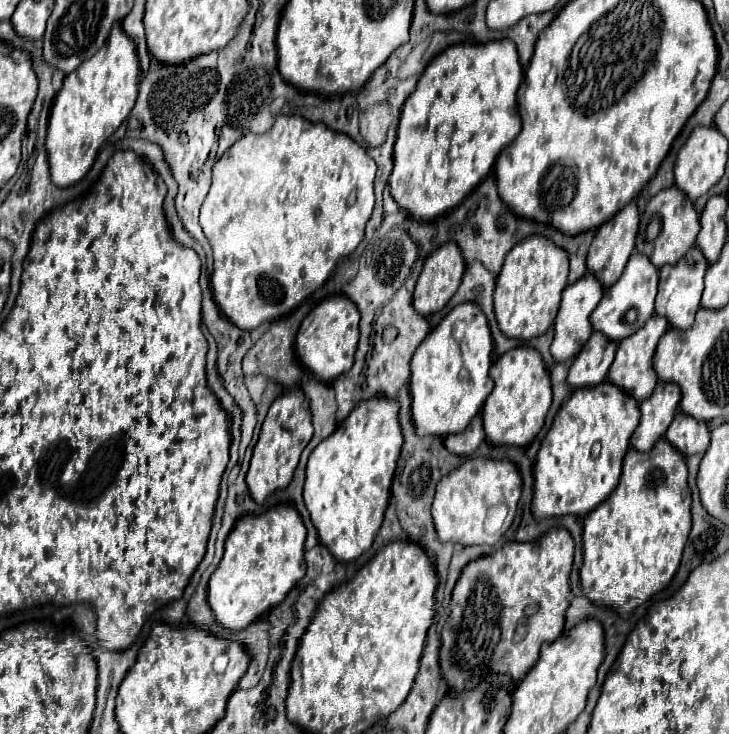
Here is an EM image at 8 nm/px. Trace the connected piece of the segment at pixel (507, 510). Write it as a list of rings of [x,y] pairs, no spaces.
[[[475,457],[451,471],[437,485],[431,515],[439,541],[461,545],[495,545],[511,525],[521,497],[519,469],[509,461]]]

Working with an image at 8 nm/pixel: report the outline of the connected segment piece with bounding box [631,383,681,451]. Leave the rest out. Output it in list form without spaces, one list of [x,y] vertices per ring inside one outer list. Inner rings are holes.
[[[657,383],[651,397],[643,399],[641,409],[641,423],[631,437],[631,445],[639,451],[651,449],[659,437],[665,435],[667,427],[671,425],[675,413],[679,411],[681,391],[675,383]]]

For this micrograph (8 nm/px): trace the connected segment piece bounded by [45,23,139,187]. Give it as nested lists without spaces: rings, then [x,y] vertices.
[[[119,23],[113,25],[107,43],[91,59],[83,61],[79,69],[69,73],[61,91],[55,97],[49,125],[47,125],[47,157],[51,179],[59,187],[79,183],[99,153],[99,147],[131,113],[139,87],[139,59],[133,41],[125,35]]]

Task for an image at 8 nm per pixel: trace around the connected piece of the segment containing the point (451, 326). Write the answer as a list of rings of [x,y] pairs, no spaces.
[[[457,305],[419,345],[411,361],[411,419],[419,435],[447,437],[461,433],[471,417],[481,411],[483,401],[493,391],[493,379],[489,377],[493,339],[487,319],[479,305]]]

